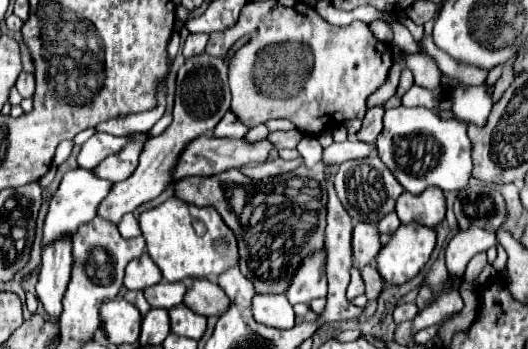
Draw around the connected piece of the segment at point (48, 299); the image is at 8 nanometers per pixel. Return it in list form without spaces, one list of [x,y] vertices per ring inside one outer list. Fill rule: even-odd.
[[[61,239],[43,249],[43,263],[37,281],[37,299],[43,303],[47,315],[53,321],[61,317],[61,299],[69,285],[71,275],[71,239]]]

